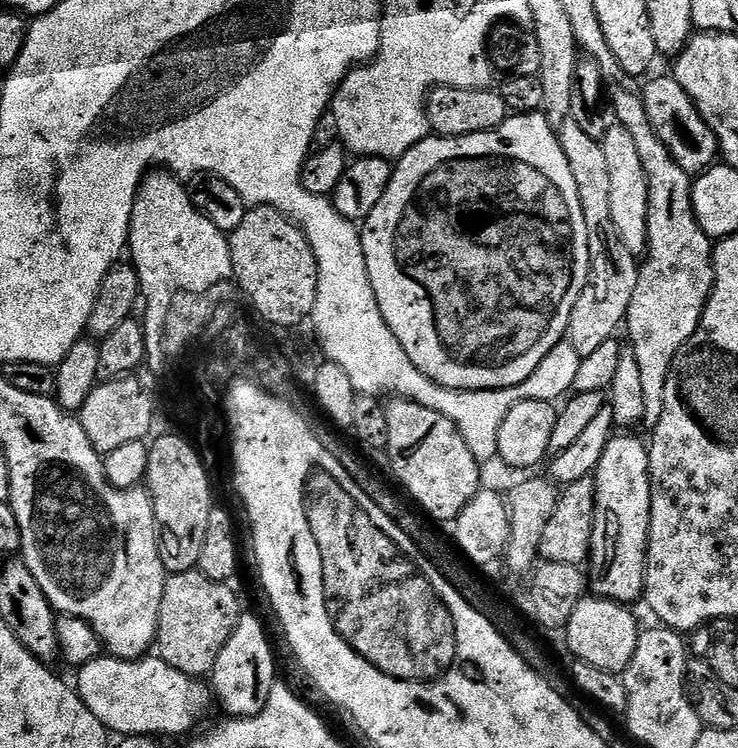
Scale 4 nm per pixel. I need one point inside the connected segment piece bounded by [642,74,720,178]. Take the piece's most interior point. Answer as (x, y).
(687, 137)

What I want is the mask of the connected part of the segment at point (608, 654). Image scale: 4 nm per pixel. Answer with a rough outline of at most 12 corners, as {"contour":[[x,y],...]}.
{"contour":[[586,594],[562,630],[582,664],[623,674],[642,624]]}

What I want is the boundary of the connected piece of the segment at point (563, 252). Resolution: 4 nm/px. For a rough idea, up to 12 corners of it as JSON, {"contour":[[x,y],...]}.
{"contour":[[543,111],[432,134],[362,222],[382,318],[526,382],[590,270]]}

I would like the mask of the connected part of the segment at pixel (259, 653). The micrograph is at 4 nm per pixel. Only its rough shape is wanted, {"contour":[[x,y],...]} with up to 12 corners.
{"contour":[[241,615],[210,688],[232,718],[260,714],[278,681],[268,636]]}

